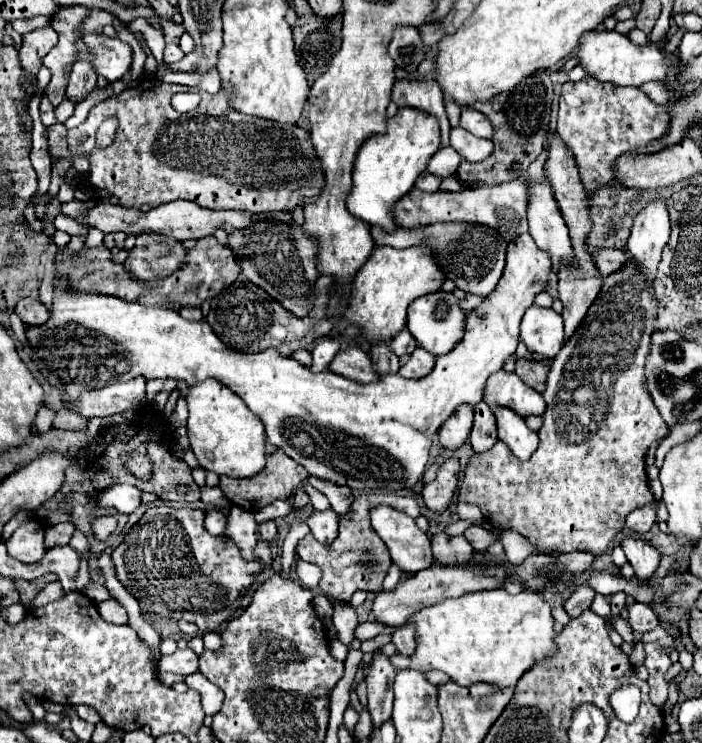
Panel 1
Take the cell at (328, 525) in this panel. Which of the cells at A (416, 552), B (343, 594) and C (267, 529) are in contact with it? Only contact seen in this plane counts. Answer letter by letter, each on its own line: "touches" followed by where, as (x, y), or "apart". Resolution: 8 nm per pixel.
A: apart
B: touches (325, 543)
C: apart

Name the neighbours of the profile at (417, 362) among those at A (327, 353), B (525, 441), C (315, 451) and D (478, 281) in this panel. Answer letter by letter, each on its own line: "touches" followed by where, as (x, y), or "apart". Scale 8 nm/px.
A: apart
B: apart
C: touches (421, 376)
D: apart

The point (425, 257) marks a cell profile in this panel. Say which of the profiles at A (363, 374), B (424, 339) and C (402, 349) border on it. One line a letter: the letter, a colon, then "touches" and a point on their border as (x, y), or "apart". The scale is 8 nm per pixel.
A: touches (363, 348)
B: touches (414, 300)
C: touches (396, 334)

